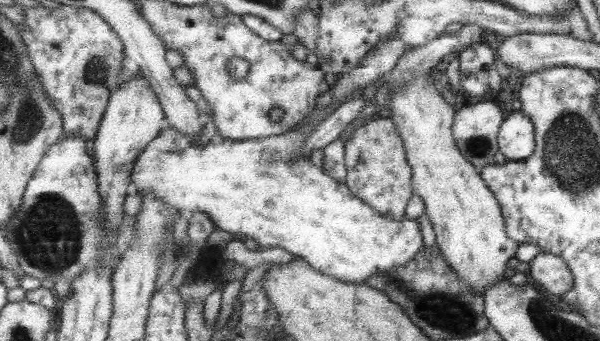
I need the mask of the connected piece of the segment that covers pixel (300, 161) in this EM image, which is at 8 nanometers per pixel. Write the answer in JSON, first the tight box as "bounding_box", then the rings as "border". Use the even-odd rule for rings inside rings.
{"bounding_box":[133,125,425,283],"border":[[[169,125],[162,135],[149,144],[133,167],[133,189],[141,198],[153,195],[165,204],[172,206],[185,215],[204,212],[215,222],[217,228],[231,234],[252,238],[259,245],[259,250],[283,248],[296,258],[307,261],[313,268],[323,274],[331,275],[343,282],[365,283],[376,274],[383,274],[407,265],[415,260],[424,249],[425,240],[420,222],[406,218],[396,220],[387,218],[380,211],[374,210],[364,199],[353,194],[347,184],[336,181],[322,168],[315,166],[305,154],[303,147],[307,139],[315,133],[315,128],[293,129],[281,136],[259,140],[235,142],[217,134],[210,140],[211,144],[203,146],[180,137],[175,128]],[[177,142],[179,150],[179,174],[177,174]]]}

